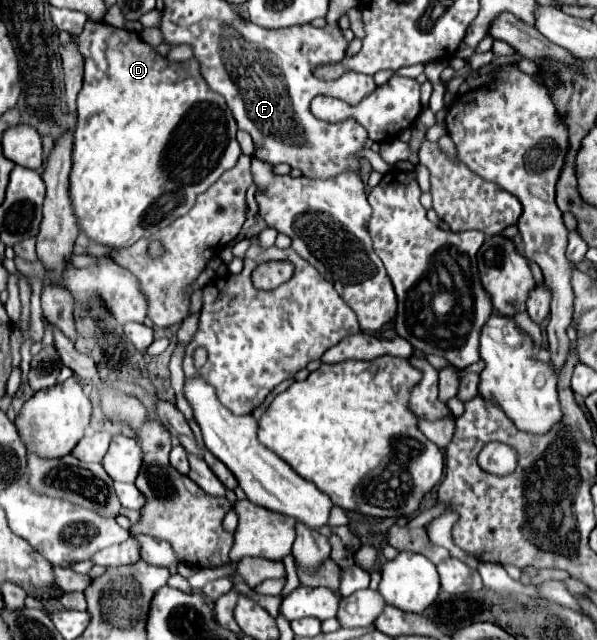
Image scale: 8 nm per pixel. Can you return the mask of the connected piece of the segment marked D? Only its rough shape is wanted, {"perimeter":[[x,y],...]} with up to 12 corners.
{"perimeter":[[87,20],[71,202],[127,248],[241,156],[195,58]]}

